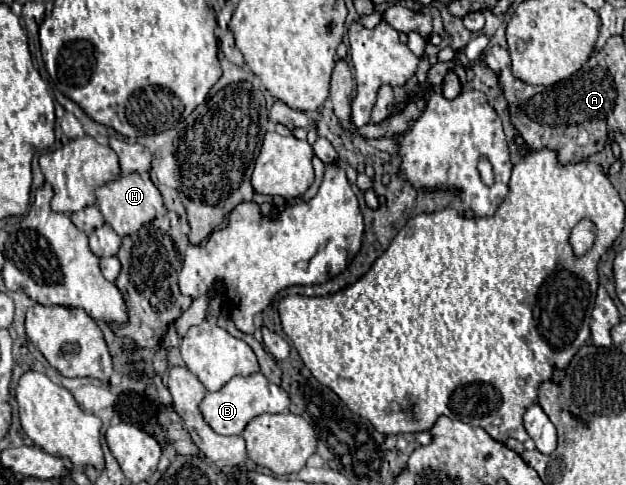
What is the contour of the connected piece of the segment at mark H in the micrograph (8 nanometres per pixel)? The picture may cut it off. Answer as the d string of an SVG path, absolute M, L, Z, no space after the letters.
M149 172L121 173L119 179L97 187L95 197L97 197L97 207L105 217L105 223L109 223L121 237L131 235L151 219L167 214L162 195L150 179Z

